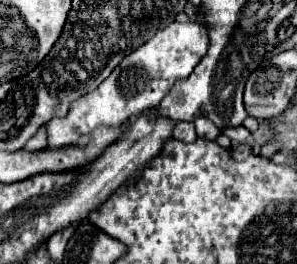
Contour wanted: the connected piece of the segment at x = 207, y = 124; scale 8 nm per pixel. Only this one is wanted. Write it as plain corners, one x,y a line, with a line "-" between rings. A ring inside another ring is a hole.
197,117
197,119
194,120
194,126
197,137
201,137
201,139
211,139
211,141
215,141
215,139
221,135
221,131
217,131
217,127
215,127
207,117

